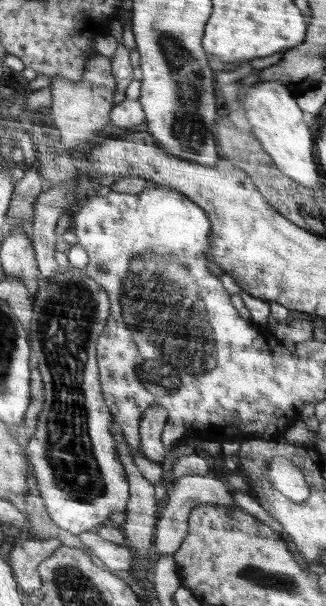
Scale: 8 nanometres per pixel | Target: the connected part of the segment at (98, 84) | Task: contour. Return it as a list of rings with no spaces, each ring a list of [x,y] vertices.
[[[95,55],[86,62],[80,81],[73,82],[57,75],[50,84],[52,104],[50,113],[56,129],[61,137],[62,145],[75,156],[75,152],[85,152],[97,132],[109,122],[109,112],[113,112],[113,94],[115,94],[115,78],[111,76],[109,58]]]

